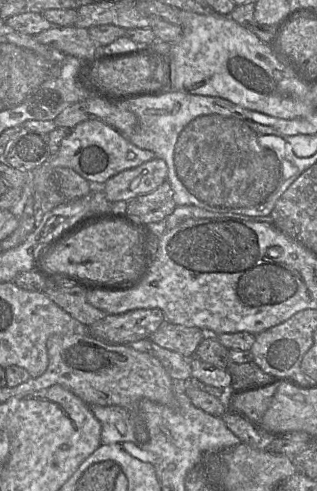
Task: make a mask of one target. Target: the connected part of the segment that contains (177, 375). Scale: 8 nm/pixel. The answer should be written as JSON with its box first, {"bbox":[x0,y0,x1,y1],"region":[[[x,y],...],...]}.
{"bbox":[128,338,192,381],"region":[[[149,338],[128,345],[137,351],[156,357],[174,381],[189,381],[192,377],[190,358],[184,358],[177,352],[165,349]]]}

